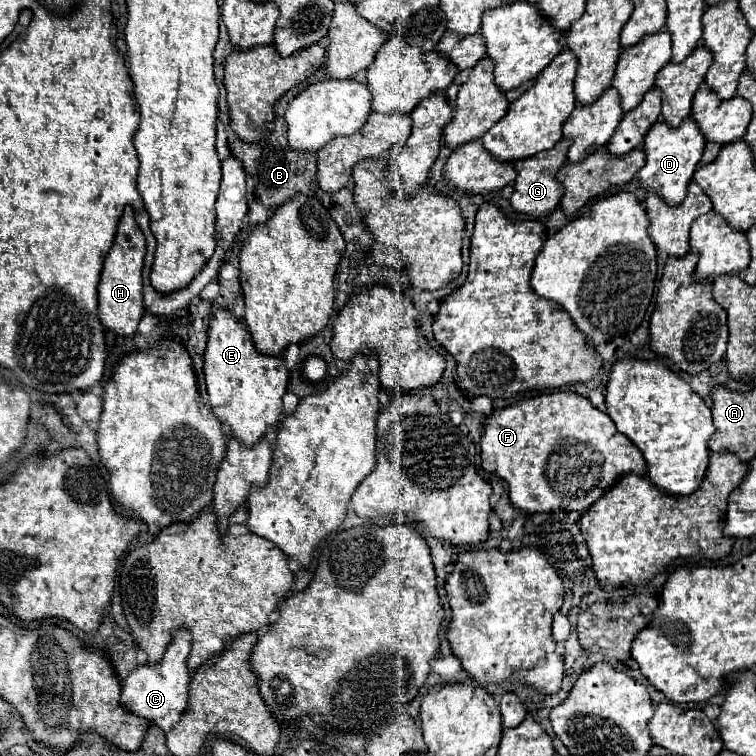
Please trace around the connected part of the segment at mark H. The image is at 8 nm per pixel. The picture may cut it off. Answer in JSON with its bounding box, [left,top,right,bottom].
[98,208,146,338]

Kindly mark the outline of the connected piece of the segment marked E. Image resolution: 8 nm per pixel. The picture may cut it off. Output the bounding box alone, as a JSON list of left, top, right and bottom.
[204,308,288,446]

